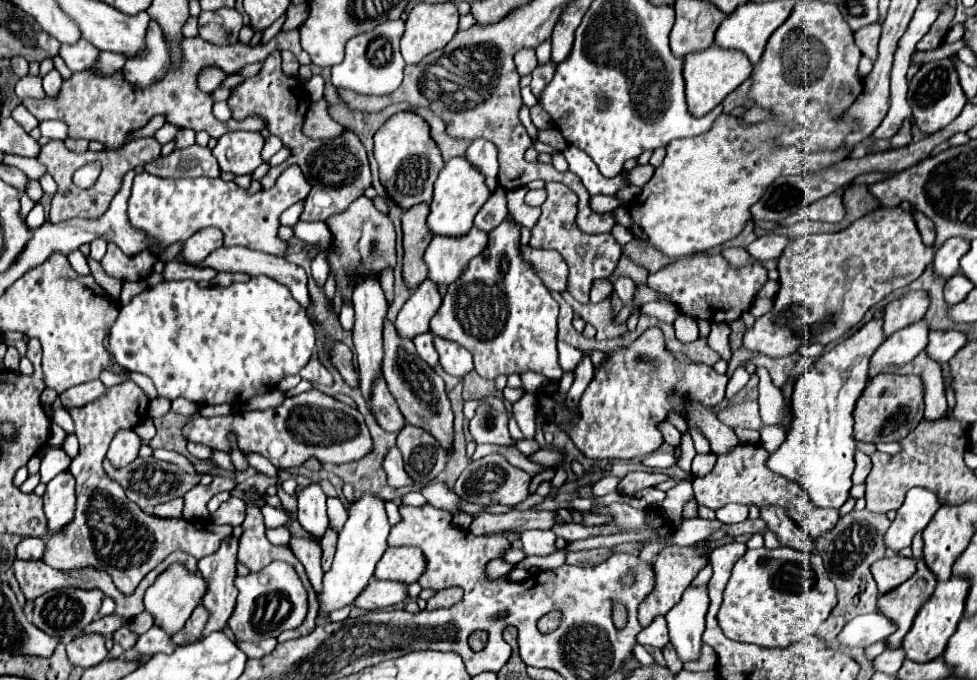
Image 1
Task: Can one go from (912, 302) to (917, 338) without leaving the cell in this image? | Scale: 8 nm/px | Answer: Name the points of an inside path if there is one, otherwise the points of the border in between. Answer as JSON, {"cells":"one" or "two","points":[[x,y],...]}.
{"cells":"two","points":[[886,336],[892,335],[893,333],[899,331],[899,329],[904,329],[905,327],[912,325],[913,323],[924,320]]}

